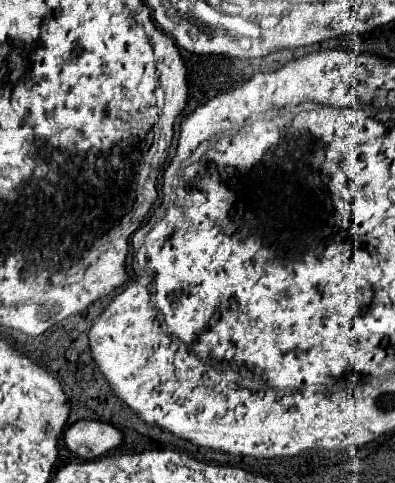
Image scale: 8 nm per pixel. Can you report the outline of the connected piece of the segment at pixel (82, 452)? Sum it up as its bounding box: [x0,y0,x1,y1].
[63,420,123,460]

